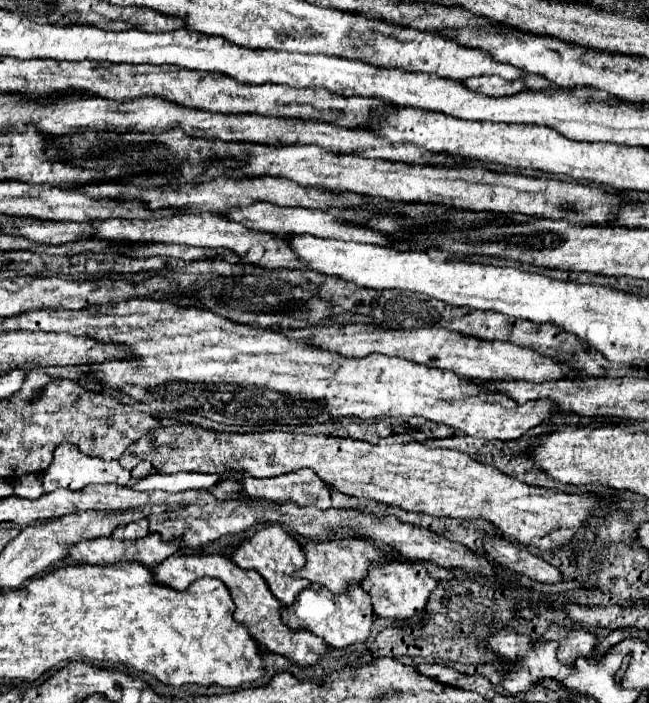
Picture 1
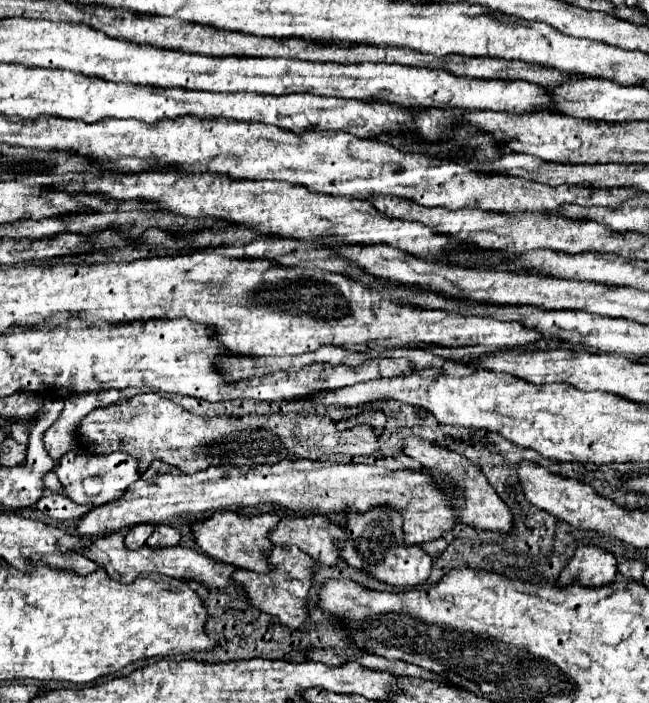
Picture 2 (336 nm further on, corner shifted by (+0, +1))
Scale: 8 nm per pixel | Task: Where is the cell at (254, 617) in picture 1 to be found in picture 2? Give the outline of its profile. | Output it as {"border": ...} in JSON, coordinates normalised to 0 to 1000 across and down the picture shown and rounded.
{"border":[[[182,757],[163,760],[157,765],[148,765],[136,780],[126,782],[133,791],[139,791],[154,808],[163,808],[169,822],[179,822],[182,828],[203,828],[210,819],[219,814],[243,814],[253,819],[265,822],[280,822],[280,825],[299,825],[308,828],[320,836],[336,836],[339,842],[370,842],[370,836],[361,831],[357,817],[364,814],[361,805],[333,799],[330,794],[320,794],[317,788],[305,788],[293,780],[280,777],[265,777],[265,780],[247,780],[247,782],[231,782],[228,777],[219,777],[216,782],[197,782],[191,777],[191,765]]]}

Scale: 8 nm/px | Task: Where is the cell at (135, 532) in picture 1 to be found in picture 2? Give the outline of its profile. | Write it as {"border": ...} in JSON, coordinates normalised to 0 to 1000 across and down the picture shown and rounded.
{"border":[[[213,745],[206,751],[200,751],[200,757],[191,765],[191,777],[194,780],[219,780],[219,774],[225,774],[225,768],[231,765],[231,760],[237,757],[234,745]]]}

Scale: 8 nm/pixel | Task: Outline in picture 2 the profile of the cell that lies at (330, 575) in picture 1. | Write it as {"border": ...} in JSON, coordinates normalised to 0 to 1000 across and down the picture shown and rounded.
{"border":[[[441,734],[425,751],[416,754],[413,765],[422,777],[459,777],[484,799],[512,805],[521,797],[515,762],[530,762],[530,754],[512,745],[505,737],[481,734]]]}

